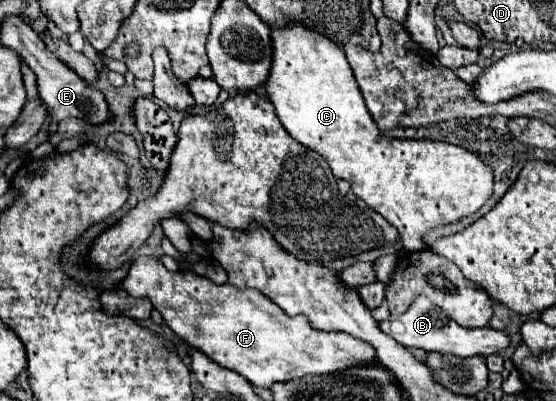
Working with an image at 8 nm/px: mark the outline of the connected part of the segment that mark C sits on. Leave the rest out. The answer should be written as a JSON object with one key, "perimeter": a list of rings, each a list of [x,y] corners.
{"perimeter":[[[287,25],[285,29],[271,29],[273,33],[273,69],[267,79],[267,95],[273,103],[279,121],[301,145],[317,151],[329,163],[337,179],[351,183],[353,193],[367,203],[369,209],[389,219],[401,233],[403,247],[407,251],[421,251],[423,235],[431,229],[439,229],[461,221],[475,213],[493,193],[491,169],[473,157],[467,149],[437,143],[429,139],[393,139],[379,131],[375,121],[365,109],[359,85],[343,51],[325,41],[319,33],[305,29],[303,25]]]}

